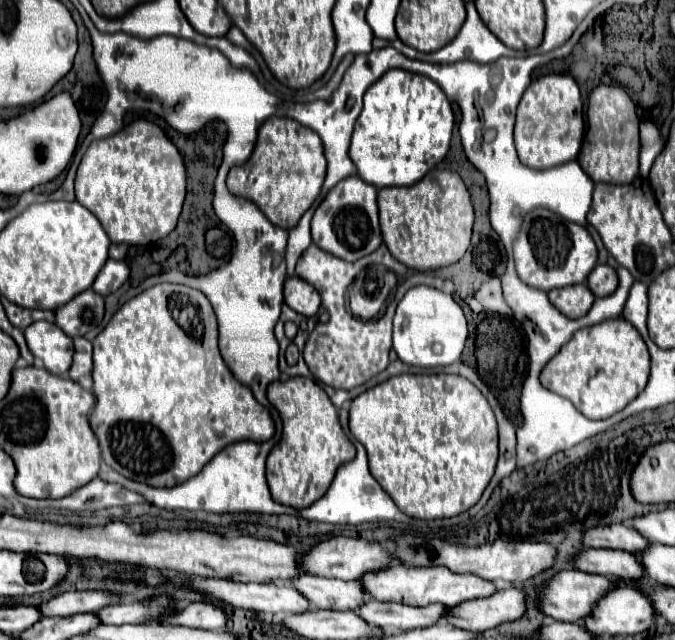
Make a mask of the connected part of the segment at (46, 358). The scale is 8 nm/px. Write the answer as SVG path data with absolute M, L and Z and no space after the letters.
M35 322L25 330L27 346L31 354L43 360L51 374L65 376L73 362L73 338L69 338L57 324Z

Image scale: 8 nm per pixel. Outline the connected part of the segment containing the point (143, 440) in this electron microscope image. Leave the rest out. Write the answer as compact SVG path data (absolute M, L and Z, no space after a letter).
M157 284L157 286L141 292L139 296L135 296L127 304L123 304L113 314L113 318L105 326L105 330L93 340L93 360L95 360L93 392L97 396L97 404L95 404L93 414L91 414L91 426L93 426L93 432L99 438L101 452L103 452L103 462L107 462L119 474L123 474L123 476L127 476L135 482L143 482L143 484L149 484L149 486L177 486L177 484L183 484L191 476L199 474L203 470L203 466L217 452L221 452L225 446L229 446L233 442L239 442L239 440L261 440L261 442L265 442L275 434L275 424L271 420L269 410L263 408L255 400L251 388L243 386L233 376L233 372L229 370L225 360L221 358L221 352L217 348L217 318L215 318L213 306L207 300L207 296L199 290L195 290L195 288L181 286L181 284Z

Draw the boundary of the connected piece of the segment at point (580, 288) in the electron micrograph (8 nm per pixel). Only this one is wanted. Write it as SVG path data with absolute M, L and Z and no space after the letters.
M573 284L549 292L551 304L561 310L567 318L581 318L593 306L593 292L585 284Z

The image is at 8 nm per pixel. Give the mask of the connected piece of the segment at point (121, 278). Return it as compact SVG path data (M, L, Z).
M109 258L107 264L103 266L103 272L99 272L99 280L95 280L93 290L107 296L107 294L119 290L127 278L129 278L129 266L125 262Z

